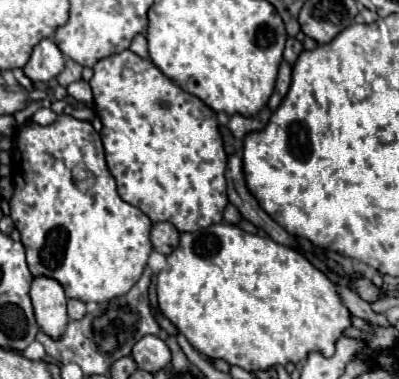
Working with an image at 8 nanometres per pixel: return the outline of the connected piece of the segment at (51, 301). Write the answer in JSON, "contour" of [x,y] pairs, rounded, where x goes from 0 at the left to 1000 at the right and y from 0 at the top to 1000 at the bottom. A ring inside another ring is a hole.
{"contour":[[[88,728],[73,776],[88,813],[88,844],[103,871],[133,892],[148,892],[173,850],[163,813],[168,781],[153,749],[123,728]]]}

